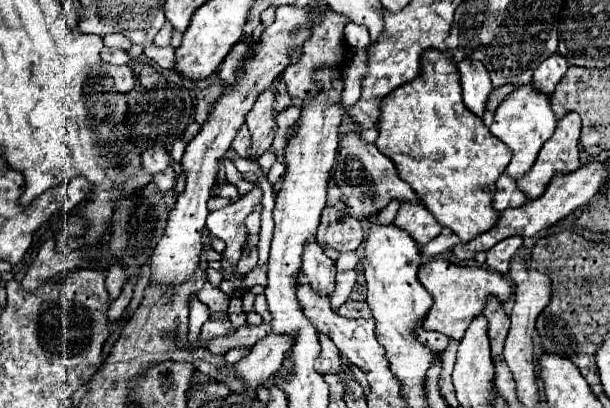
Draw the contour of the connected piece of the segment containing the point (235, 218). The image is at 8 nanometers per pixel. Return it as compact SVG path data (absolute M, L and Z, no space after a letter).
M255 187L249 195L241 197L237 203L223 207L219 211L211 211L207 217L207 229L225 241L225 253L223 261L229 265L235 265L241 257L243 243L247 239L247 227L245 227L245 217L261 203L262 190Z

